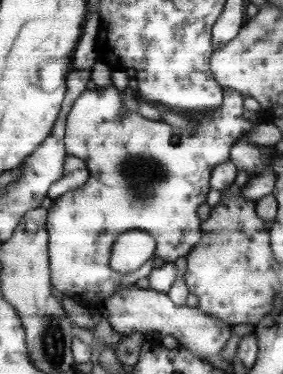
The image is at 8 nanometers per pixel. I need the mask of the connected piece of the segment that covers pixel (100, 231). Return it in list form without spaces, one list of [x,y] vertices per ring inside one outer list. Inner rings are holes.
[[[109,84],[104,88],[85,89],[75,99],[68,113],[64,139],[68,156],[78,157],[85,163],[88,180],[82,186],[69,190],[66,197],[52,200],[48,209],[48,258],[52,265],[53,287],[62,296],[87,308],[101,307],[116,291],[132,287],[138,279],[147,277],[157,257],[167,263],[175,263],[178,257],[186,257],[204,237],[204,232],[199,229],[202,223],[197,217],[197,209],[205,203],[205,195],[209,193],[209,175],[212,175],[215,167],[231,158],[233,144],[239,137],[265,121],[261,117],[255,121],[244,119],[245,97],[231,90],[229,100],[226,99],[220,109],[186,115],[191,127],[173,128],[164,121],[161,123],[141,117],[137,112],[127,110],[126,114],[119,114],[123,100],[115,91],[115,85]],[[130,229],[149,233],[156,241],[156,250],[150,261],[138,271],[117,274],[111,267],[112,249],[117,235]]]

